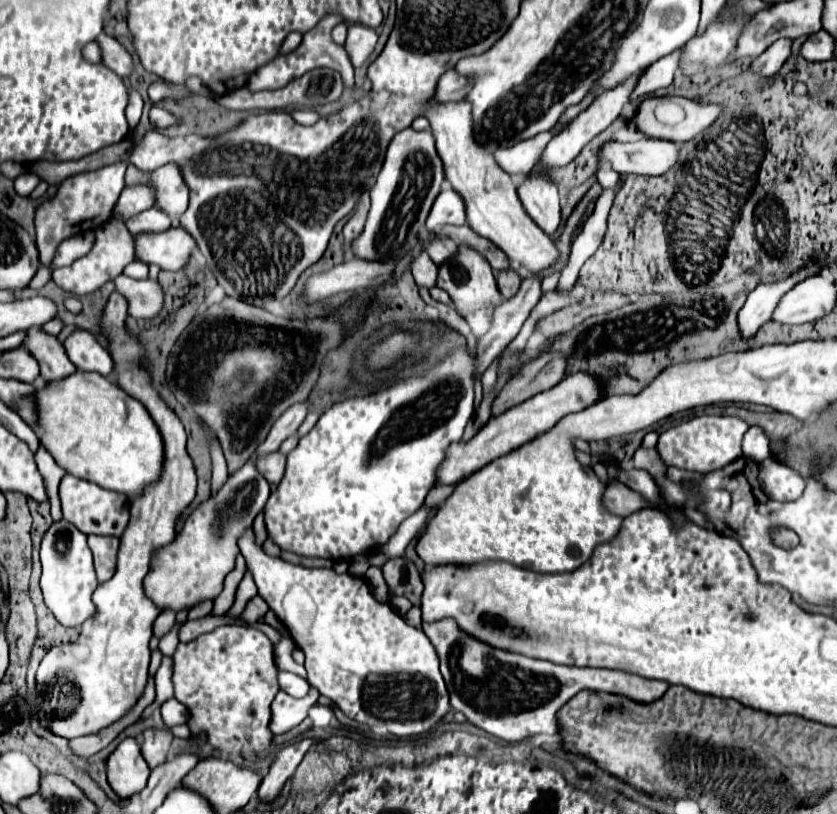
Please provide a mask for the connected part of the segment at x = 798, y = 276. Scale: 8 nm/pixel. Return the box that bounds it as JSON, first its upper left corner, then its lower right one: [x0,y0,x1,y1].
[739,262,819,340]

